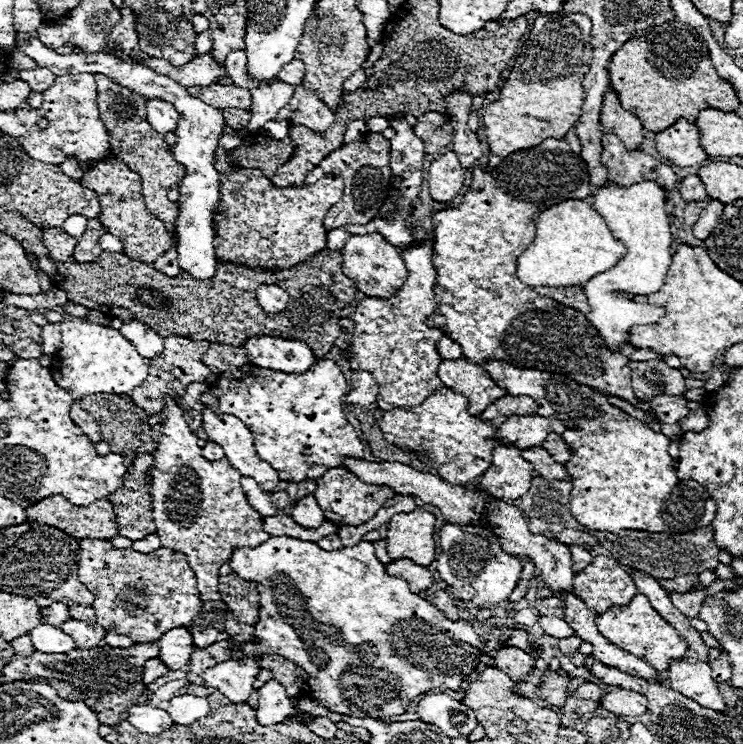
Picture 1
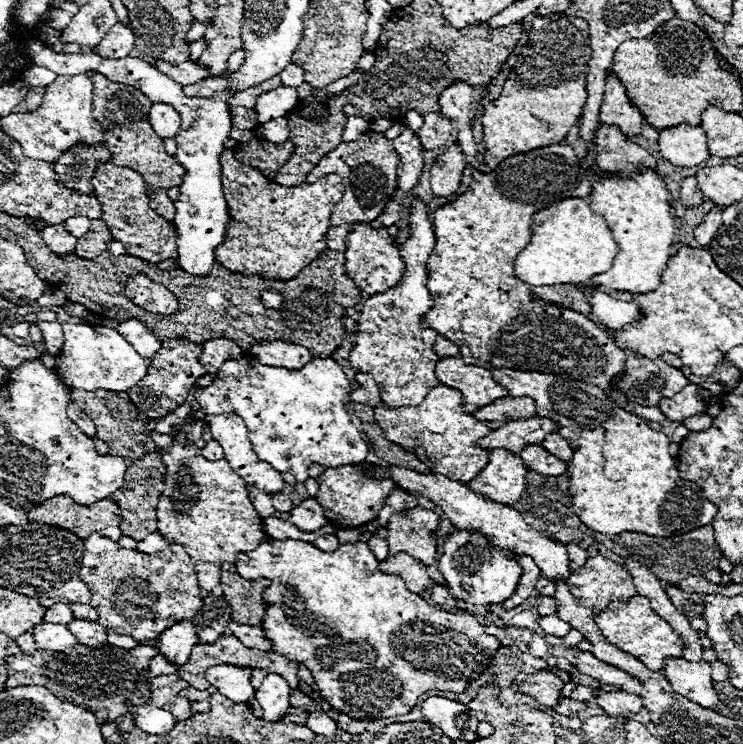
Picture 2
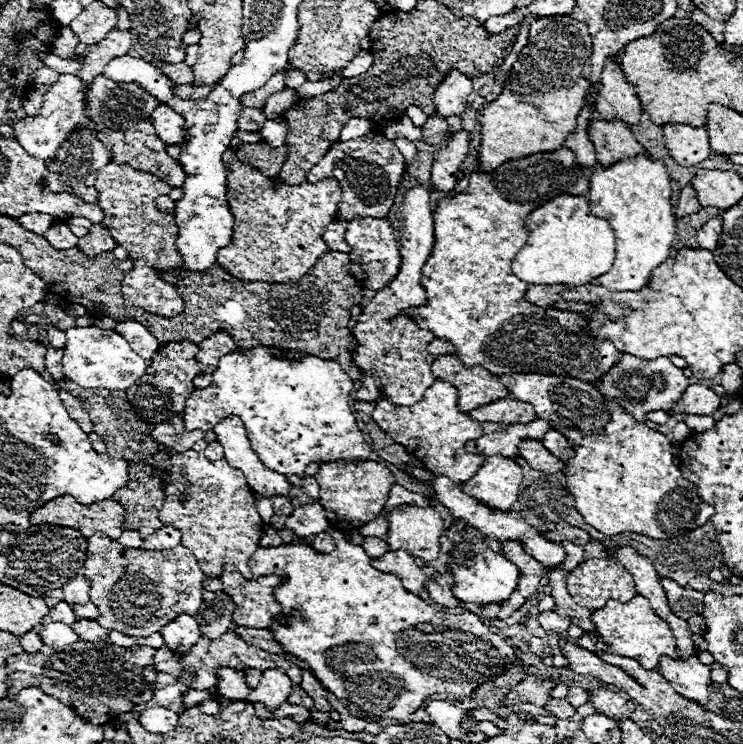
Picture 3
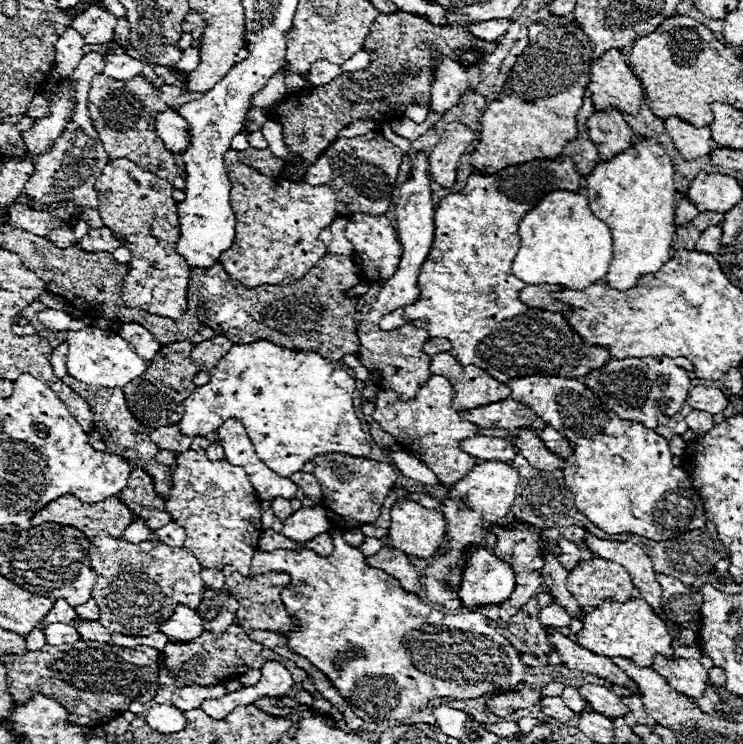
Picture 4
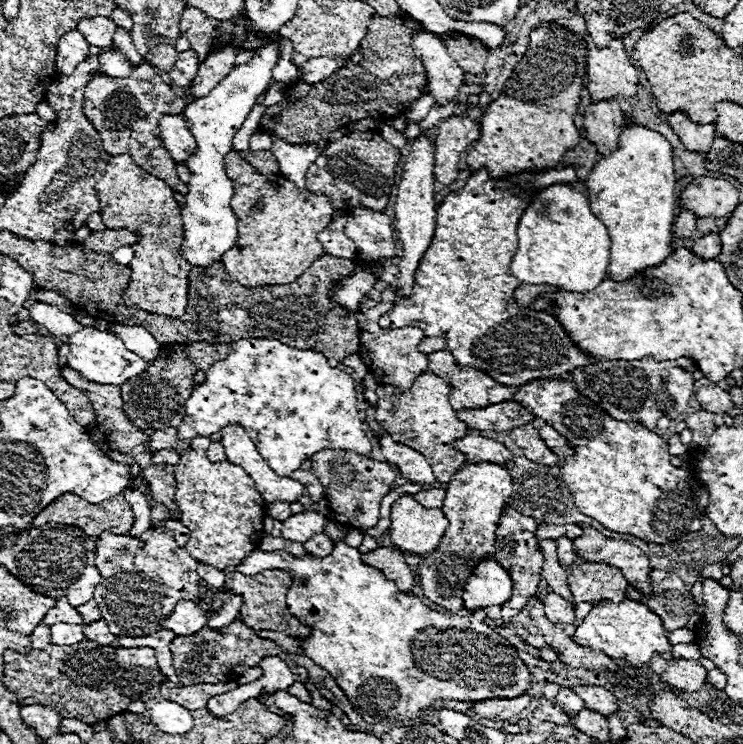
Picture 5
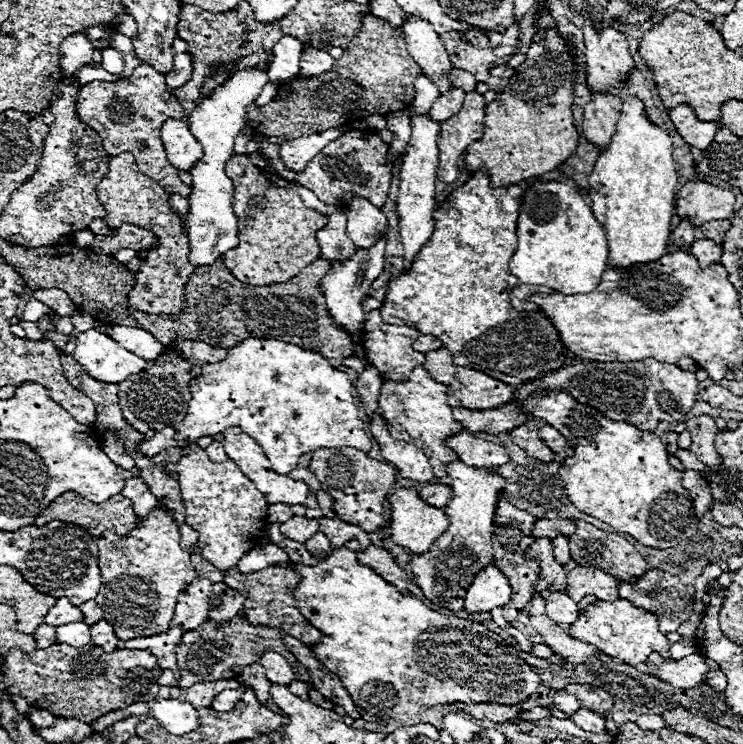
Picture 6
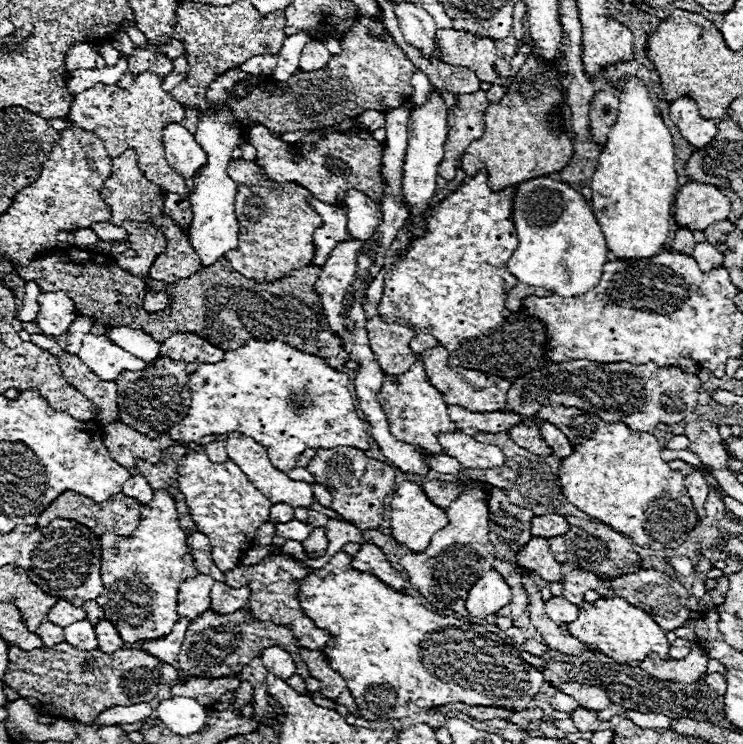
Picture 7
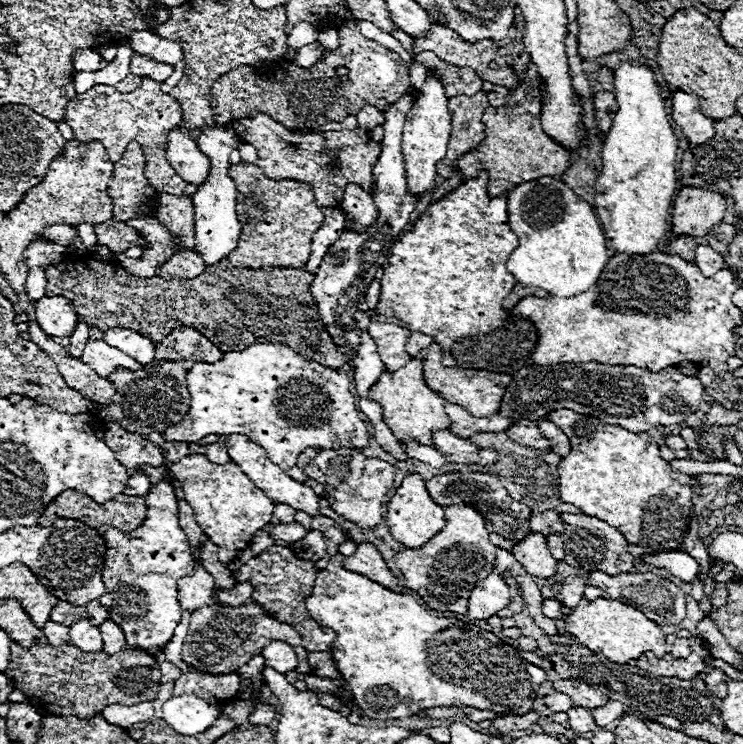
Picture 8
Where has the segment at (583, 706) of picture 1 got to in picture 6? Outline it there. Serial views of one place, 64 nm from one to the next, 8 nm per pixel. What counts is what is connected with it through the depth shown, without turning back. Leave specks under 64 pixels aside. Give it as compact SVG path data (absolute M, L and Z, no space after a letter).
M536 706L536 708L532 708L530 712L526 712L526 714L520 714L522 716L522 720L544 720L544 718L552 718L552 712L550 712L550 708L546 708L546 706Z

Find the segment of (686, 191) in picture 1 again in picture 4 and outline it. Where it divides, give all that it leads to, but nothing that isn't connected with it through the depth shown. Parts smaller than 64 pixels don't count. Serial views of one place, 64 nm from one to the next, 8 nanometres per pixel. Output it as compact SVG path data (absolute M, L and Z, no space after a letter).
M684 194L682 196L682 200L676 204L676 224L678 226L682 226L682 224L688 224L688 222L692 222L692 218L698 214L698 210L696 210L696 206L688 200L688 196Z

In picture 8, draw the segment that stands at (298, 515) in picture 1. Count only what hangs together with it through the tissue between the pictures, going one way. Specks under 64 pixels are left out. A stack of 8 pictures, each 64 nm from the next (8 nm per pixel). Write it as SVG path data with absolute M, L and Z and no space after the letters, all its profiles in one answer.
M290 522L290 524L278 524L272 528L272 538L274 540L286 540L286 542L298 542L300 538L304 538L304 534L308 534L308 530L298 524L298 522Z

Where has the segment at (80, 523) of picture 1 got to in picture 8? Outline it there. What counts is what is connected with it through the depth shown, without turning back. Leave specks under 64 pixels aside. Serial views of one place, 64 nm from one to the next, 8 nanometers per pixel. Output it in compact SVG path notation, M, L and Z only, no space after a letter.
M64 490L60 496L56 496L46 510L42 512L42 516L38 518L38 524L48 528L52 526L52 522L56 518L72 518L72 520L80 520L86 526L98 530L100 534L104 534L108 528L118 528L122 532L132 532L136 530L146 516L146 502L140 496L126 496L126 494L118 494L118 498L112 498L112 502L104 502L104 504L96 504L92 498L76 492L76 490Z

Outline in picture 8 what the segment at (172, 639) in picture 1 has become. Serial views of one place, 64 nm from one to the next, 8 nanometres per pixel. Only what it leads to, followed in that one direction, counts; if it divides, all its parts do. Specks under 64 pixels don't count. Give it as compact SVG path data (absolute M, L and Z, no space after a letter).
M198 550L194 552L194 560L194 576L184 576L178 582L180 610L188 610L190 614L198 608L214 604L214 578L198 564Z

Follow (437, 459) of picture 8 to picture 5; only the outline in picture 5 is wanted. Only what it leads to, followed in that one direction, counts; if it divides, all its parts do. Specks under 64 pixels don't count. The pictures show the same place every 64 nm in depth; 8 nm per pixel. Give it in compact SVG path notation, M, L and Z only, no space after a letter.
M482 462L480 466L466 464L456 472L456 478L450 482L450 490L446 490L442 512L448 518L448 530L440 546L424 556L418 566L420 584L424 596L438 606L444 606L450 612L462 610L462 592L466 578L472 574L472 568L480 562L482 556L494 554L494 530L512 496L512 476L504 466L496 466L492 462Z

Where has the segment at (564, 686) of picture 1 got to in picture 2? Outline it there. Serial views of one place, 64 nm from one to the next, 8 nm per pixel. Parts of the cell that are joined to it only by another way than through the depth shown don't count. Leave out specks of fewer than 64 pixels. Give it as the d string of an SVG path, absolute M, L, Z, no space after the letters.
M540 670L538 674L528 676L528 680L522 684L522 692L534 696L544 706L556 706L562 698L560 696L562 688L564 688L564 682L548 670Z

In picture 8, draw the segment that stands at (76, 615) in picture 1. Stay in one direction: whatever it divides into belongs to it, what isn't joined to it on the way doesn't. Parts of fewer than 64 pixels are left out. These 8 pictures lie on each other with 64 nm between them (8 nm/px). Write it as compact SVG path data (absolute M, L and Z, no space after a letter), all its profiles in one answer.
M90 600L84 604L86 612L88 612L88 620L94 624L94 626L100 626L100 622L106 622L108 620L108 612L106 608L98 602L98 600Z

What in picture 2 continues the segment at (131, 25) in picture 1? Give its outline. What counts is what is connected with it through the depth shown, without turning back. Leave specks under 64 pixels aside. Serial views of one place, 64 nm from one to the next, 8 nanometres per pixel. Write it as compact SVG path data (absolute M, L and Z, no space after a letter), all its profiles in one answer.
M114 24L110 32L102 38L100 46L96 46L94 52L98 52L102 58L124 58L134 50L134 34L128 24Z

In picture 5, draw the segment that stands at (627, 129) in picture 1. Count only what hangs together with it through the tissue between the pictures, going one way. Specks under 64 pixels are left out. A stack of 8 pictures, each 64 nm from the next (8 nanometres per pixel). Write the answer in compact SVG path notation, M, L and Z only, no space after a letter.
M584 36L588 44L588 84L594 102L614 100L622 96L624 100L634 98L638 92L640 72L632 66L622 40L614 38L608 48L598 50L592 38Z

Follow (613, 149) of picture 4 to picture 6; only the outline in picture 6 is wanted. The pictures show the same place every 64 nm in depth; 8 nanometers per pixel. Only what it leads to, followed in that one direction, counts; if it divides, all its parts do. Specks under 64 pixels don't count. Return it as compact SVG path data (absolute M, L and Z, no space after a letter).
M594 94L592 102L588 102L584 108L582 132L586 140L600 150L608 150L612 134L616 132L616 124L620 120L620 108L620 98L612 94Z

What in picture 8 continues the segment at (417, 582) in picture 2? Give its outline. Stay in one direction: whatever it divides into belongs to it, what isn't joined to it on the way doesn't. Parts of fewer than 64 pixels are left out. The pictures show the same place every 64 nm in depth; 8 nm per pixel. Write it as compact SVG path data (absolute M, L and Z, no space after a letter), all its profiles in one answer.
M358 544L356 552L346 558L344 568L356 570L356 572L380 582L382 586L386 586L390 590L398 590L400 580L390 572L390 568L386 566L382 554L376 550L374 544Z

